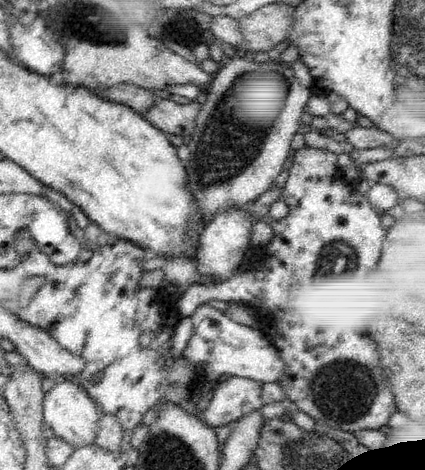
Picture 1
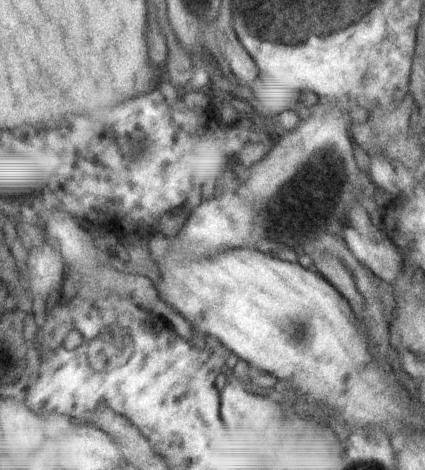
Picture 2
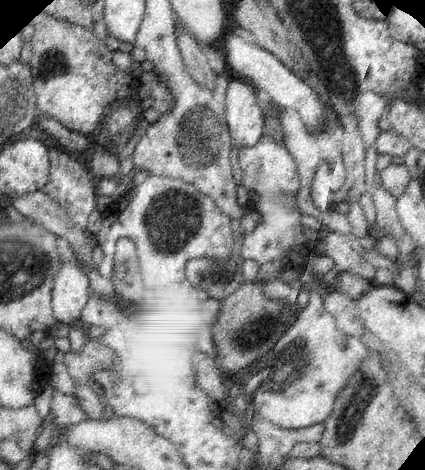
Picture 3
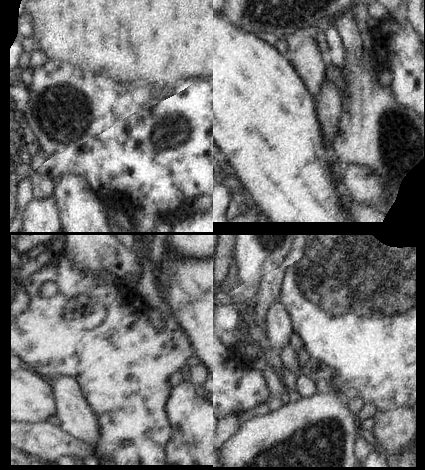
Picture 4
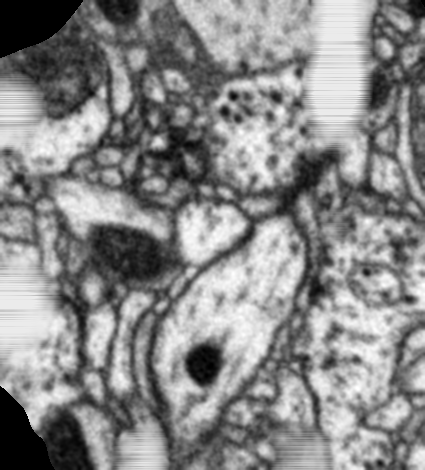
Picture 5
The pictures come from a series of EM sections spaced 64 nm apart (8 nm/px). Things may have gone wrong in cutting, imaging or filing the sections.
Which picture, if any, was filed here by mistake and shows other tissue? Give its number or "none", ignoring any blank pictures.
3

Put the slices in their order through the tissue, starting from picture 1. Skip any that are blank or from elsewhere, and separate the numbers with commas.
1, 4, 2, 5

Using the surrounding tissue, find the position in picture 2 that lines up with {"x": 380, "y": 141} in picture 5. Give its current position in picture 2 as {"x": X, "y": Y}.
{"x": 34, "y": 227}

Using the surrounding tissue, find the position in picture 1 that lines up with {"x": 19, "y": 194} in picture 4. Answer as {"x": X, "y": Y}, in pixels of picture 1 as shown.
{"x": 270, "y": 417}

